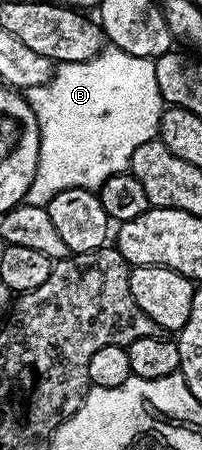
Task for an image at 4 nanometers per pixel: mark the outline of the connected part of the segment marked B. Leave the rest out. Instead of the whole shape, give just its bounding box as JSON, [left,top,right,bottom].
[23,44,163,207]

